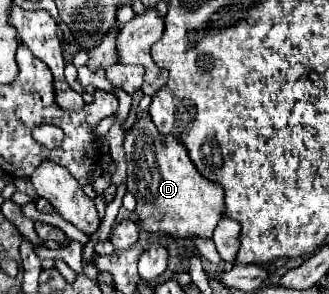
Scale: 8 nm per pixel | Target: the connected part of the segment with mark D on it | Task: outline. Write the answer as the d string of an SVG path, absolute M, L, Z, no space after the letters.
M138 119L124 139L128 161L128 191L136 197L136 213L146 231L168 233L174 239L212 239L214 227L224 215L224 189L202 175L192 165L186 149L176 137L160 139L150 119Z

